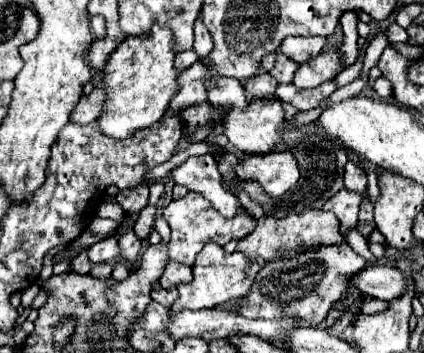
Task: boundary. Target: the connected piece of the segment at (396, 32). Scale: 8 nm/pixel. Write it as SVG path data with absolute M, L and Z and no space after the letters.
M397 23L391 24L386 34L390 44L400 42L406 43L408 38L406 30L403 27L399 26Z

